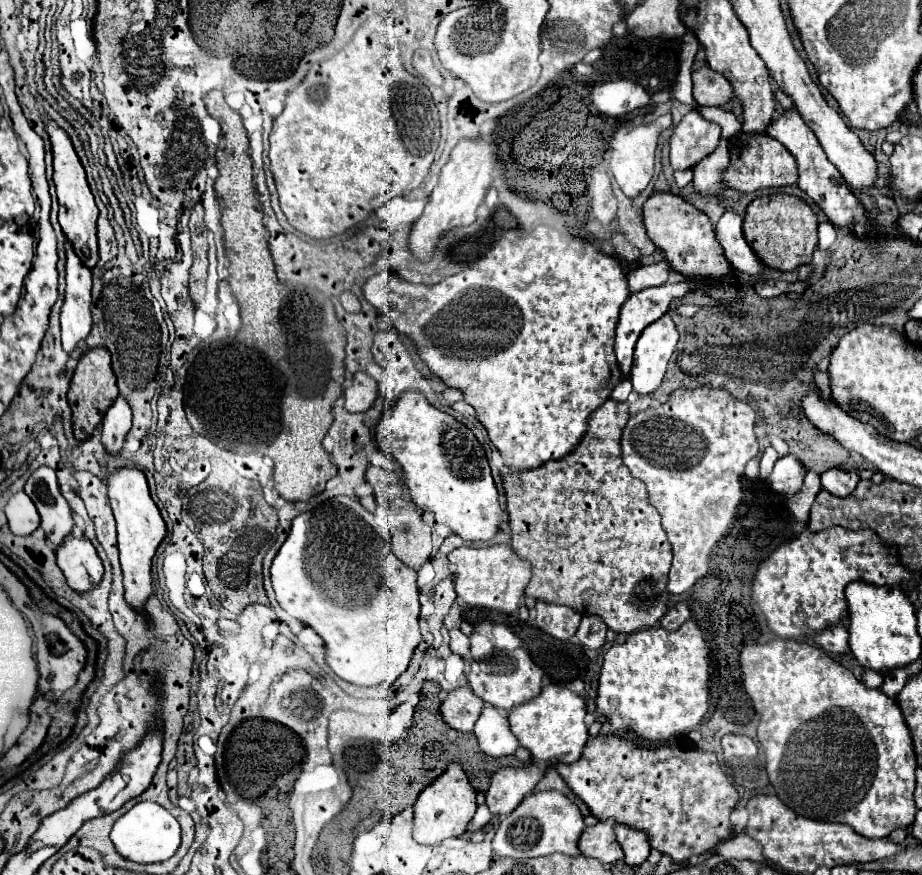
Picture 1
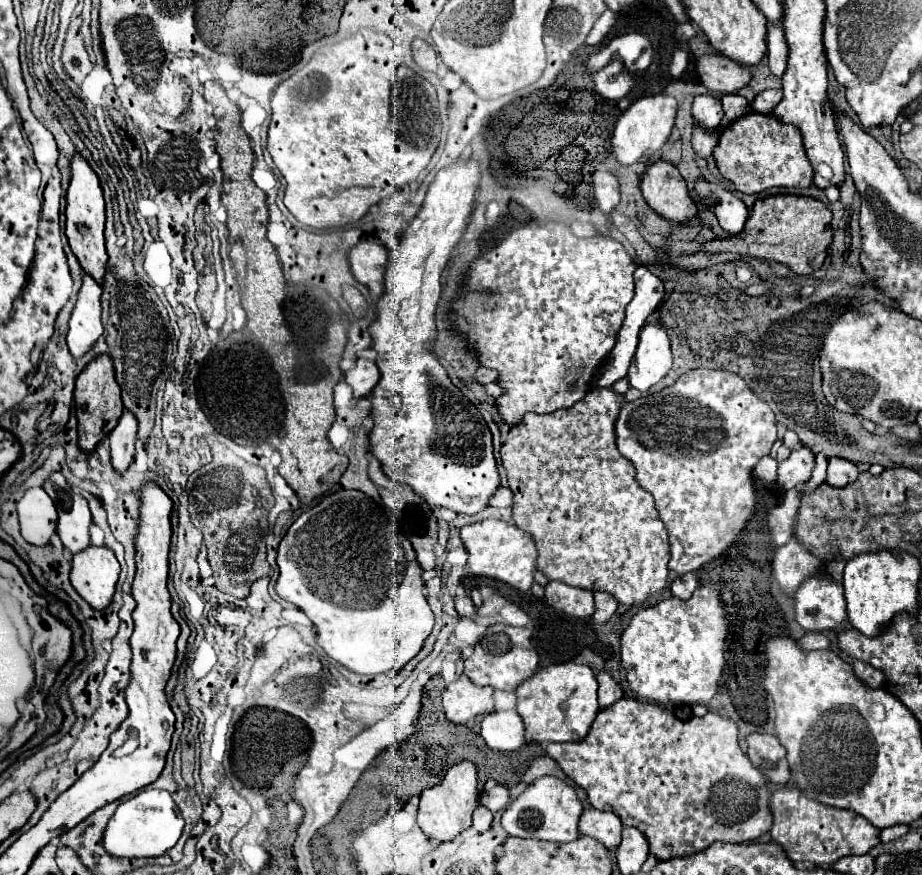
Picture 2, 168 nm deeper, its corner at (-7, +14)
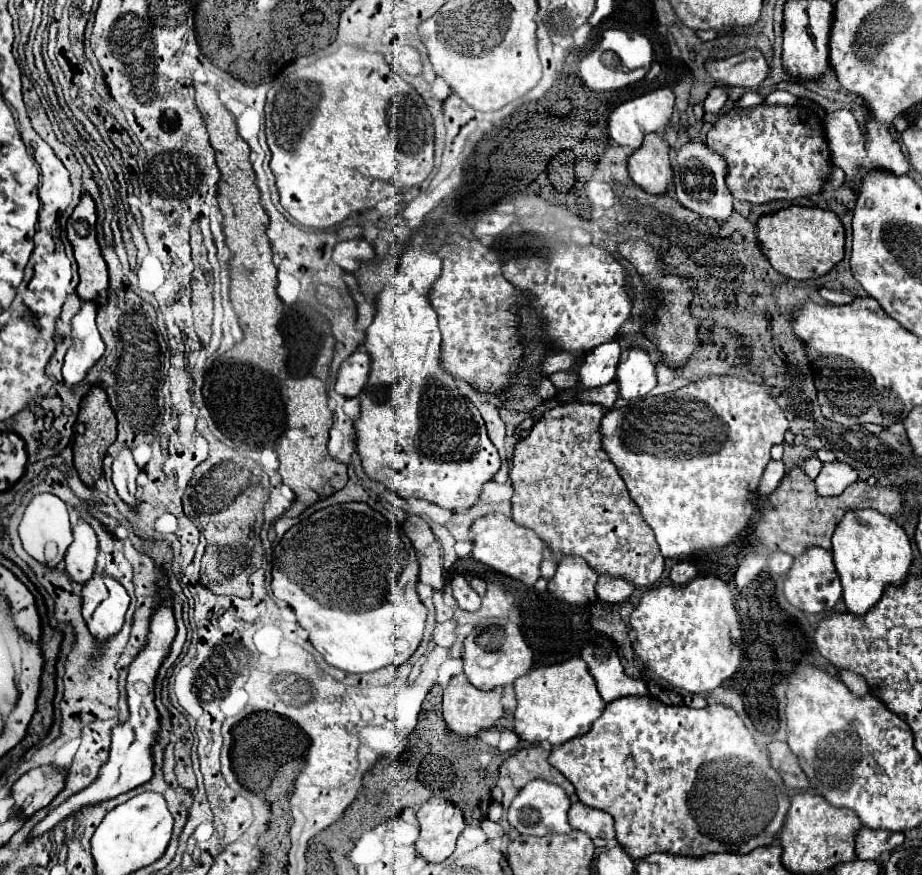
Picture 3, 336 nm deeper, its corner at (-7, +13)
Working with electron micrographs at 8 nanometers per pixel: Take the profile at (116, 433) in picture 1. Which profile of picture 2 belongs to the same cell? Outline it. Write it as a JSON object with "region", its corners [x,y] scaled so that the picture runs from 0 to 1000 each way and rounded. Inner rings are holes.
{"region":[[[133,471],[127,489],[118,496],[120,505],[120,530],[125,539],[133,542],[146,521],[146,501],[149,501],[149,480],[142,471]]]}

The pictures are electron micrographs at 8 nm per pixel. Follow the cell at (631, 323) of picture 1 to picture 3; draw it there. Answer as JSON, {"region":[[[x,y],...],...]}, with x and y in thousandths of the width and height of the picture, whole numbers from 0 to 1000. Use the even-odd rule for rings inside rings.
{"region":[[[669,387],[663,390],[663,392],[654,392],[654,394],[645,397],[634,408],[632,417],[628,419],[628,435],[626,435],[626,440],[621,445],[606,447],[602,451],[602,456],[608,458],[608,461],[617,461],[617,458],[624,458],[626,451],[632,445],[654,442],[654,440],[667,435],[671,408],[674,408],[674,394],[671,394]]]}

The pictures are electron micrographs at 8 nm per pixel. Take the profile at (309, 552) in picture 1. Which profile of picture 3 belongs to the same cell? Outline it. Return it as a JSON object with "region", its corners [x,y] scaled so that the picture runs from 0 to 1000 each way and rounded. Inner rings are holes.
{"region":[[[370,575],[346,582],[318,600],[296,627],[296,680],[313,689],[352,755],[376,769],[402,769],[420,760],[437,760],[450,746],[463,707],[463,694],[450,673],[452,659],[454,643],[444,614],[398,575]]]}

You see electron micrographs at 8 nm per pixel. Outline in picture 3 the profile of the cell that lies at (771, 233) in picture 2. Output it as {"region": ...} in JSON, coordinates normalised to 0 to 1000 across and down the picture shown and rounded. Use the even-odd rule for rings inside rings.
{"region":[[[858,234],[823,248],[821,278],[841,310],[858,319],[884,319],[899,312],[914,296],[916,262],[903,241]]]}

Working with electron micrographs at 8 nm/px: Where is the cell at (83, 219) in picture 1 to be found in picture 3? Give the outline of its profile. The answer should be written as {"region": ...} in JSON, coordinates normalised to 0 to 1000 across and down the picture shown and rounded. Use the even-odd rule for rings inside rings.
{"region":[[[90,221],[88,223],[88,230],[86,234],[81,237],[81,241],[77,243],[75,253],[73,253],[73,273],[75,278],[79,280],[79,289],[81,289],[81,296],[84,296],[84,303],[86,303],[86,328],[84,328],[84,335],[90,344],[94,342],[103,342],[103,346],[112,349],[116,344],[116,301],[110,291],[110,285],[107,285],[107,278],[105,278],[105,264],[103,264],[103,255],[105,255],[105,239],[103,239],[103,232],[99,227],[97,221]]]}

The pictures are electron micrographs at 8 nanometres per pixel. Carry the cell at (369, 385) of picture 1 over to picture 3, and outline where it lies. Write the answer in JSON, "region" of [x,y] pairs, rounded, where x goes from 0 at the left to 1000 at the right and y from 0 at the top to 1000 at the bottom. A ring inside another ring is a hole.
{"region":[[[385,401],[376,413],[370,415],[363,447],[372,454],[387,454],[389,447],[396,442],[402,424],[402,408],[398,403]]]}

